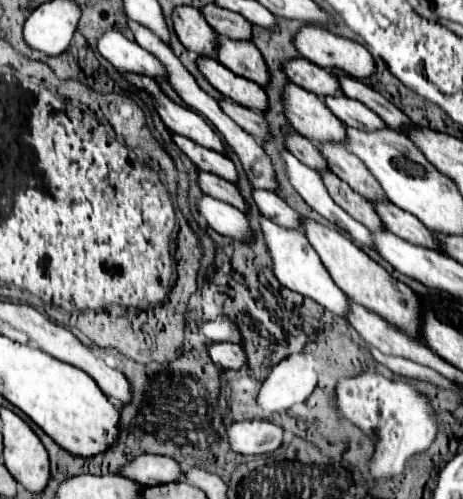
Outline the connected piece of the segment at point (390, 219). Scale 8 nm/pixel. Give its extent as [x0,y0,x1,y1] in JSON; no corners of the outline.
[374,201,440,249]

